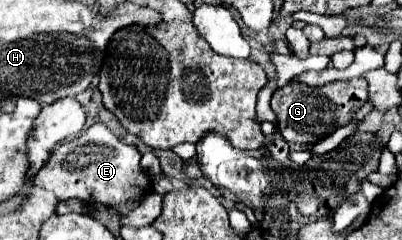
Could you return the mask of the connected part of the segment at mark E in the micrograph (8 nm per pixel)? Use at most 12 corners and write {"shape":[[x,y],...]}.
{"shape":[[95,123],[33,185],[117,209],[151,191],[135,147]]}

